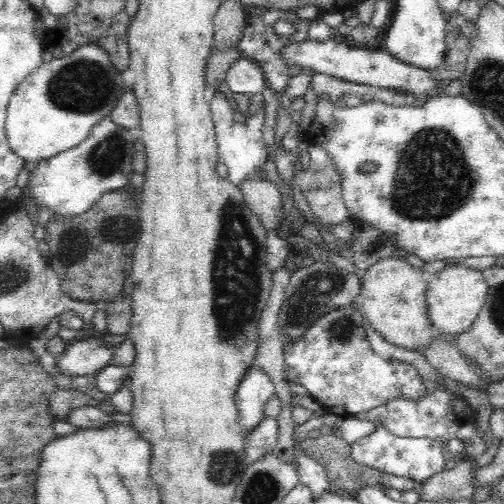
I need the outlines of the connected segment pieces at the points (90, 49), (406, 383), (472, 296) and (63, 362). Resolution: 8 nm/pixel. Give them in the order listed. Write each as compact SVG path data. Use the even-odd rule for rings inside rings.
M92 43L78 48L64 57L44 62L32 75L29 75L12 95L8 104L6 136L12 152L26 162L40 162L78 146L100 120L111 117L120 95L130 90L123 80L122 73L116 71L108 53Z
M353 305L340 307L323 314L308 332L293 343L284 345L287 379L295 384L302 384L312 397L317 398L321 406L342 418L368 412L376 406L385 405L390 400L405 398L416 402L426 394L422 377L413 365L406 362L396 362L376 355L366 339L365 319L361 311L356 311Z
M450 265L428 277L426 304L428 317L435 332L440 336L460 335L472 329L478 313L485 303L488 285L478 269L464 265Z
M87 338L74 340L66 346L66 350L56 357L56 366L66 375L77 381L79 376L90 376L98 370L112 364L115 341L110 339Z

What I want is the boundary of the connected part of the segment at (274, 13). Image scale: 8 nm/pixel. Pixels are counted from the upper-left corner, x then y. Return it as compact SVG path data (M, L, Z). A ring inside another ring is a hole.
M260 7L256 10L261 13L259 15L248 15L247 25L243 32L244 36L242 36L242 40L240 40L239 51L245 59L250 59L256 64L259 64L260 69L263 71L266 85L276 94L282 95L291 77L288 76L289 65L281 58L278 50L290 44L295 44L295 42L306 41L308 39L308 26L310 26L310 21L300 19L294 10L289 11L266 7ZM280 19L288 19L294 23L294 32L292 32L292 35L288 37L278 37L278 35L274 35L272 25Z

